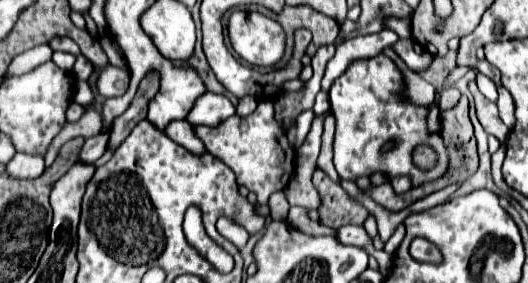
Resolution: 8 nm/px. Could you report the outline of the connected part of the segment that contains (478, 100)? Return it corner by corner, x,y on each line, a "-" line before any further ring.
471,81
468,84
468,88
474,98
476,116
478,116
480,124
484,126
484,130
486,130
488,134
496,136
500,142
506,142
510,130
508,130
508,126
500,120
497,105
494,104
494,102
490,102
490,100
486,100
486,97
476,87
475,81

